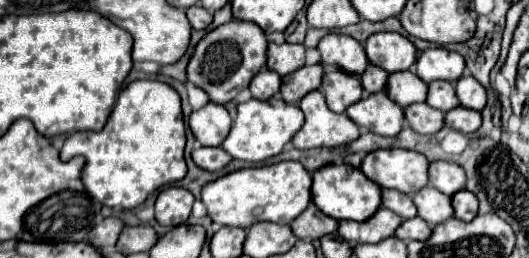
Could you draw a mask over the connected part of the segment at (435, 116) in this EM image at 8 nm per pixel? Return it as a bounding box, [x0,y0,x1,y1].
[404,104,444,134]

